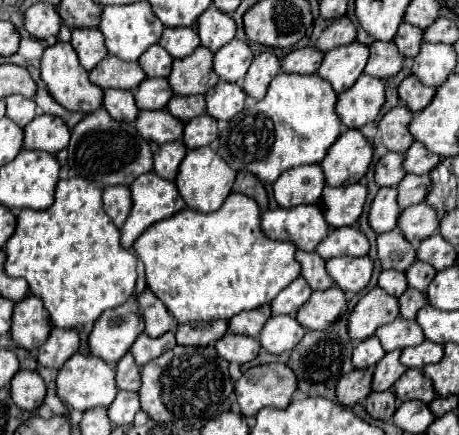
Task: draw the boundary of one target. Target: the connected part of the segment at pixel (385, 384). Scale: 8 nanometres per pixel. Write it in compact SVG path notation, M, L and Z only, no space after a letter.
M395 349L391 353L385 353L383 359L377 361L373 381L371 381L371 391L389 391L393 387L393 383L407 371L399 363L399 355L401 355L401 351Z

